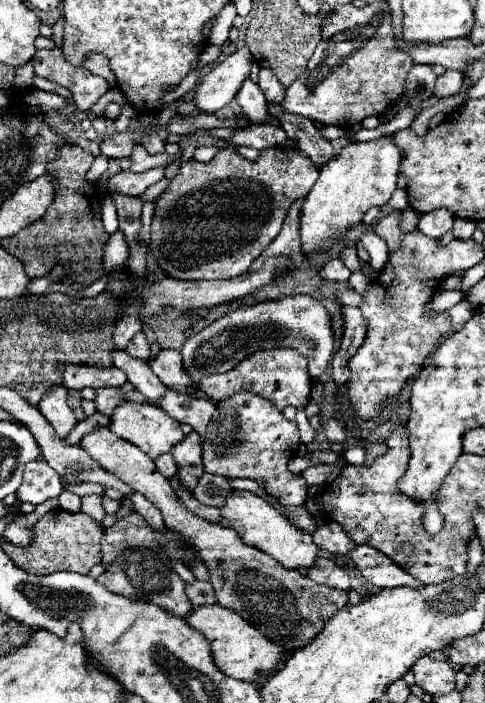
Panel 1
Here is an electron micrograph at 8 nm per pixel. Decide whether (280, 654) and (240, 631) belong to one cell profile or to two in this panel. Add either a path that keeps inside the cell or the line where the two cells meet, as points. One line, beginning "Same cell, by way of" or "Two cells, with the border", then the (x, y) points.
Same cell, by way of (258, 640)

